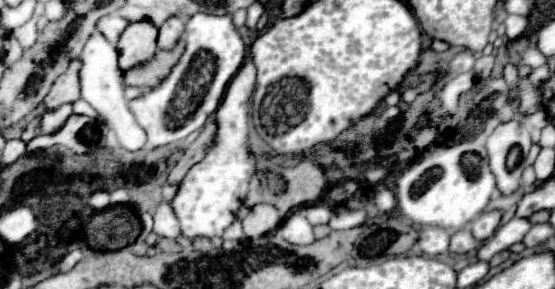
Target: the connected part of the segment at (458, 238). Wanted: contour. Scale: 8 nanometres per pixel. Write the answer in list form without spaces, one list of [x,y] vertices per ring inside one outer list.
[[[468,226],[452,232],[452,236],[450,236],[450,252],[454,252],[454,254],[468,254],[468,252],[476,250],[478,246],[480,246],[480,242],[472,236],[472,230]]]

